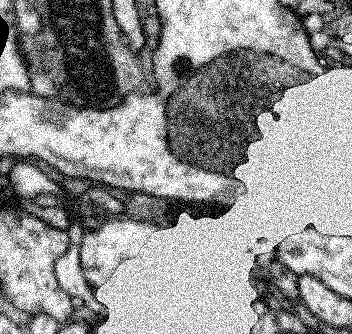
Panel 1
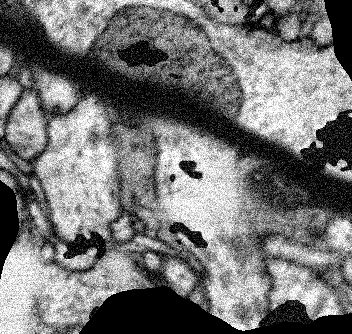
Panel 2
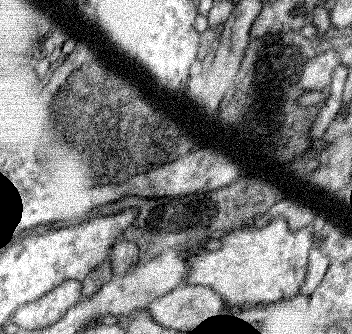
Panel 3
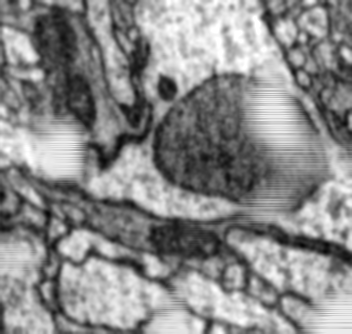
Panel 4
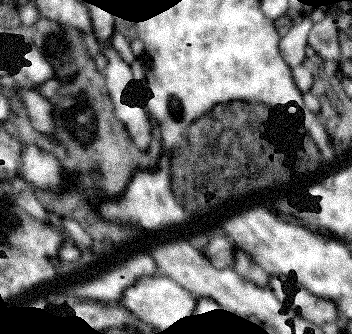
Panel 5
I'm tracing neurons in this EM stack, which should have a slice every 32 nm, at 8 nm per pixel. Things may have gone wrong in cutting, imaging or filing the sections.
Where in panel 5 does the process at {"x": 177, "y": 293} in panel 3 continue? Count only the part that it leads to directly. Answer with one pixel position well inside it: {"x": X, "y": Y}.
{"x": 161, "y": 304}

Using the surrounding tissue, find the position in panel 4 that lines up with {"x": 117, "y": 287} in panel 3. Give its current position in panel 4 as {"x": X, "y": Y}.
{"x": 243, "y": 301}

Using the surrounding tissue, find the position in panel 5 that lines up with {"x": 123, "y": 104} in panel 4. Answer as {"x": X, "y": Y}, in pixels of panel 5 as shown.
{"x": 129, "y": 121}

